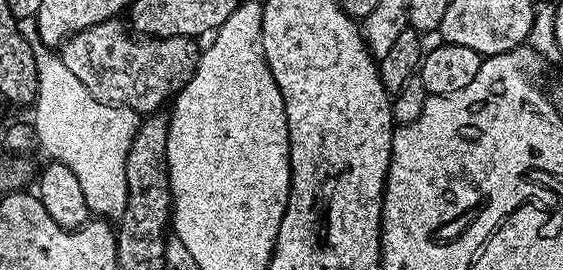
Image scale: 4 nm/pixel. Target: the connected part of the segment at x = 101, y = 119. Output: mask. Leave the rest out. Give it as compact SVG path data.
M36 18L18 19L17 27L23 33L27 45L31 45L31 53L35 57L37 97L31 104L31 126L36 142L41 142L42 149L49 154L48 158L52 162L67 165L67 169L79 177L79 185L83 185L83 197L87 197L87 205L94 216L106 221L121 219L123 209L127 209L125 162L137 132L138 112L101 103L91 97L83 81L70 75L60 54L43 45L37 32Z

